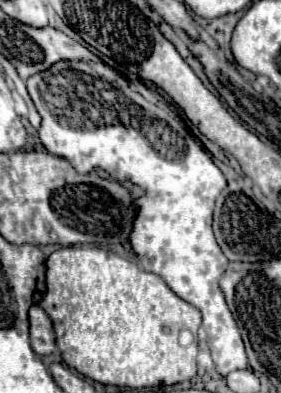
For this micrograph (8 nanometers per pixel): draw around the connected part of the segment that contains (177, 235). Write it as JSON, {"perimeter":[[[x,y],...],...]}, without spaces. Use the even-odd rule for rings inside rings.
{"perimeter":[[[83,60],[55,62],[55,66],[43,74],[27,78],[27,90],[43,118],[39,138],[51,154],[69,160],[79,174],[103,168],[111,178],[119,182],[131,180],[145,190],[144,196],[135,198],[137,216],[129,238],[141,268],[161,276],[179,298],[201,310],[207,344],[215,370],[221,376],[247,368],[247,354],[239,326],[219,288],[227,258],[211,228],[215,200],[227,186],[227,180],[205,148],[189,134],[183,120],[179,116],[173,118],[159,106],[147,102],[149,116],[143,118],[143,126],[147,126],[149,134],[147,140],[141,128],[133,128],[131,124],[131,102],[143,98],[131,90],[119,90],[105,82],[89,62]]]}

